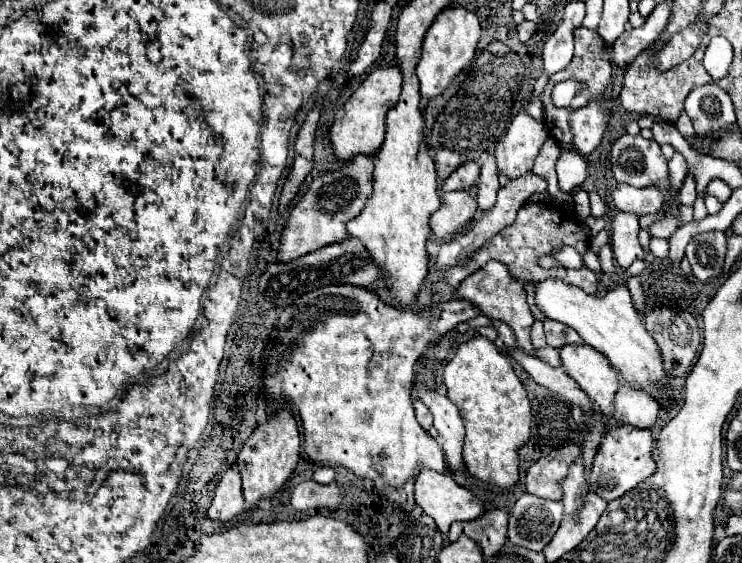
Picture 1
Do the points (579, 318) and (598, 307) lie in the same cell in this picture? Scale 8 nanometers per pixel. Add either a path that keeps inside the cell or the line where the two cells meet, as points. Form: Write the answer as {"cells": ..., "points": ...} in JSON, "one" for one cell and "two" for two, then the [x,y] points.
{"cells":"one","points":[[589,313]]}

